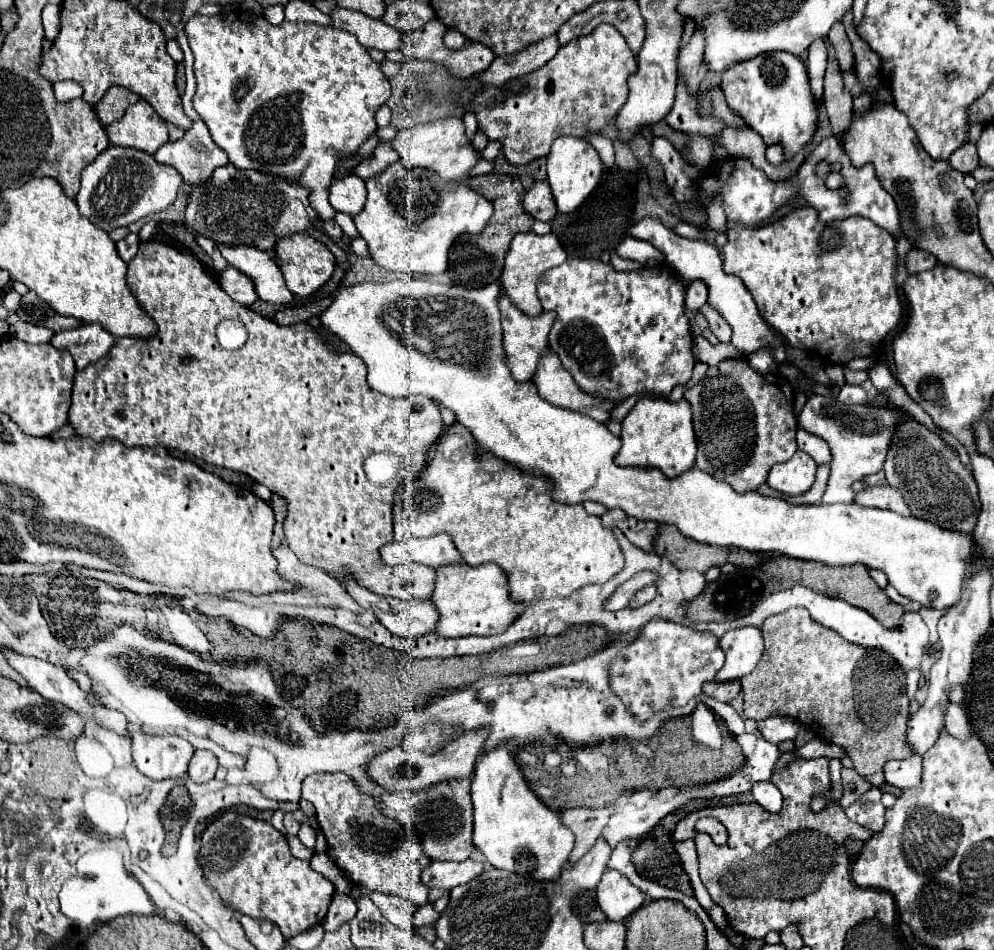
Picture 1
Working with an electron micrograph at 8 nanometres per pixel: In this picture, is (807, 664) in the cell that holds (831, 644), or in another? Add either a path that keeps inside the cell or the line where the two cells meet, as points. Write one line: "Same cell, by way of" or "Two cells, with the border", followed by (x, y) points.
Same cell, by way of (826, 664)

